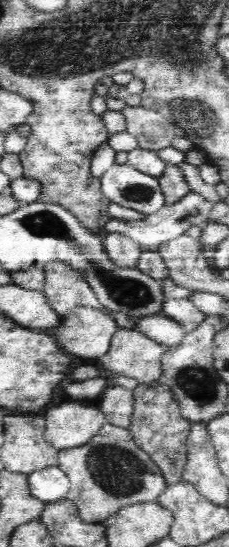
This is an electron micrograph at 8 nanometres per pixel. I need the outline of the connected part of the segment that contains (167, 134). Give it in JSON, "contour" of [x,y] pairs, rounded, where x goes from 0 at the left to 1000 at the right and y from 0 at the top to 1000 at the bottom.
{"contour":[[[611,194],[533,197],[550,218],[550,238],[607,254],[616,272],[681,276],[747,267],[751,256],[782,243],[742,221],[694,205]]]}

